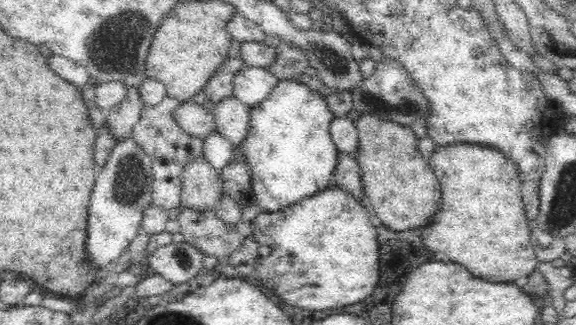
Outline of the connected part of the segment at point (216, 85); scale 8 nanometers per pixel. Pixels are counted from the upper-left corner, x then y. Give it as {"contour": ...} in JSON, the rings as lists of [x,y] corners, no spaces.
{"contour":[[[227,57],[220,64],[220,68],[208,78],[208,82],[204,84],[202,90],[205,92],[206,99],[212,104],[216,104],[233,95],[233,78],[236,71],[244,66],[244,61],[240,57]]]}

